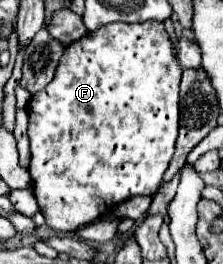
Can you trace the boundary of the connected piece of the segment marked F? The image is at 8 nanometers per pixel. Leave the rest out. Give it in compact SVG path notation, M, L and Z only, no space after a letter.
M146 21L146 23L110 23L104 29L92 31L82 41L76 41L66 47L66 53L62 55L62 61L58 63L54 79L32 99L28 101L28 115L30 115L30 125L28 125L28 137L30 137L30 177L32 177L32 187L34 195L40 205L40 213L46 219L46 225L58 233L74 233L80 225L94 223L114 211L114 207L122 201L128 201L130 197L136 195L154 195L158 187L162 185L162 177L170 165L170 159L174 155L174 145L178 137L178 97L180 97L180 77L182 77L182 67L178 65L178 59L172 53L172 43L168 33L164 31L164 25L158 25L156 21Z

